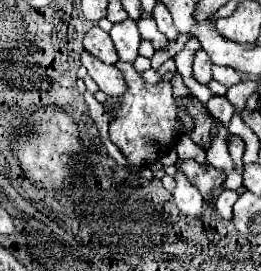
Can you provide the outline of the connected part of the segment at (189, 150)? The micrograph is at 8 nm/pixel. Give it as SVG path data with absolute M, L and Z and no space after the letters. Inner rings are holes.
M180 136L174 148L176 148L176 152L178 152L178 158L180 158L180 160L192 158L192 160L196 160L196 162L198 162L198 164L202 164L202 166L208 166L206 152L204 152L200 146L196 146L196 144L190 140L190 136Z

